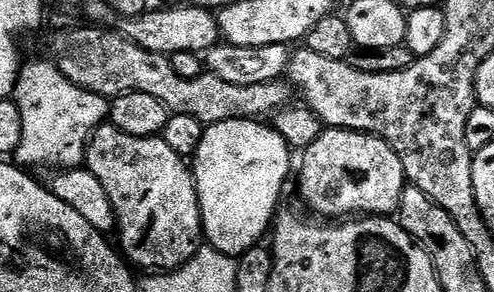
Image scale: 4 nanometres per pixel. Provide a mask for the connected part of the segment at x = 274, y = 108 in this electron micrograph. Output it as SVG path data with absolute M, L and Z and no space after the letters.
M107 26L86 27L57 33L51 40L49 56L69 82L93 94L106 98L126 92L149 94L166 106L168 113L189 114L189 118L197 118L197 122L205 126L230 120L267 118L292 103L293 89L286 79L257 82L257 86L235 86L233 82L225 82L225 78L210 74L181 78L168 57L143 50L118 30Z

